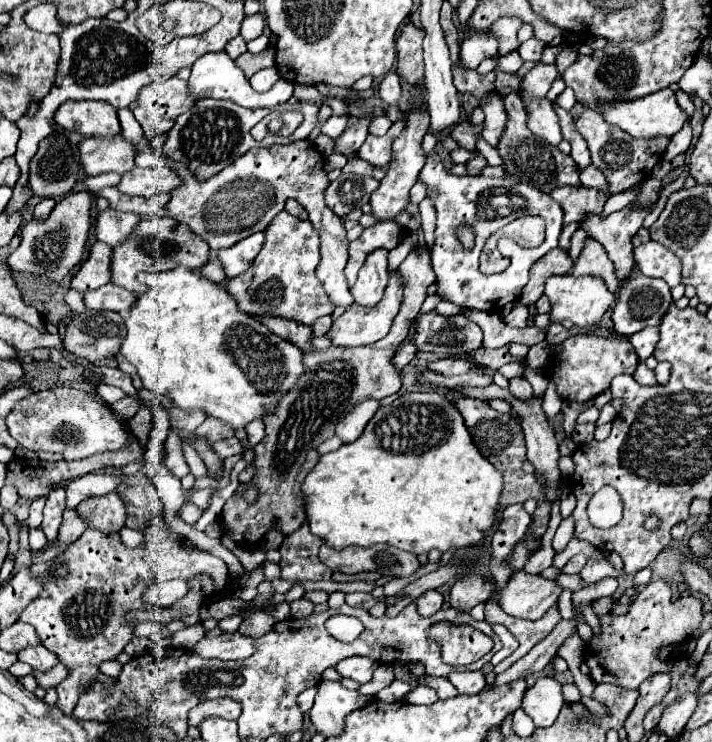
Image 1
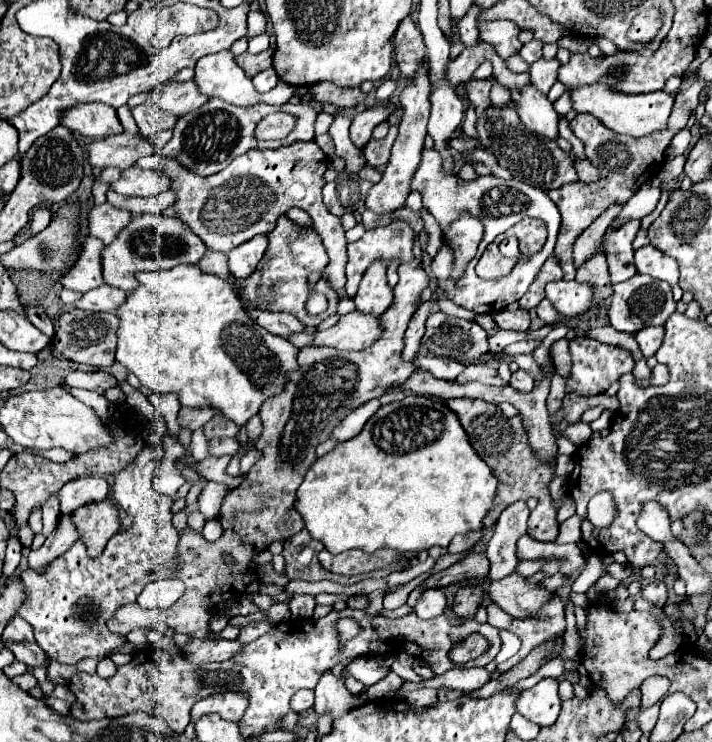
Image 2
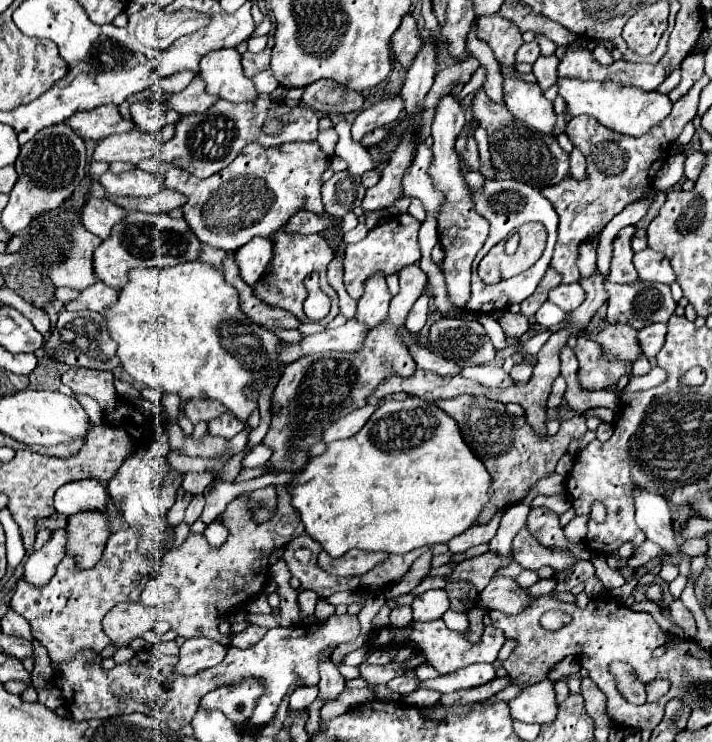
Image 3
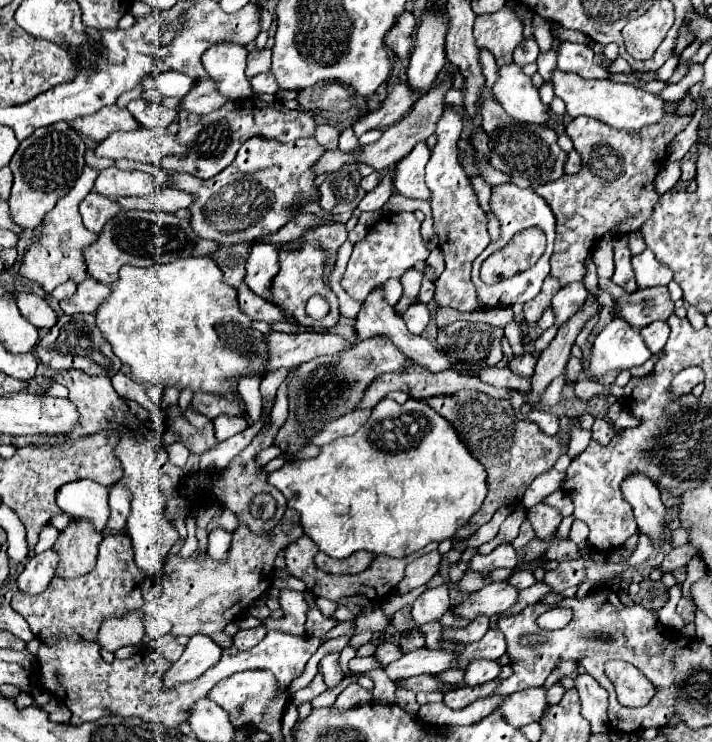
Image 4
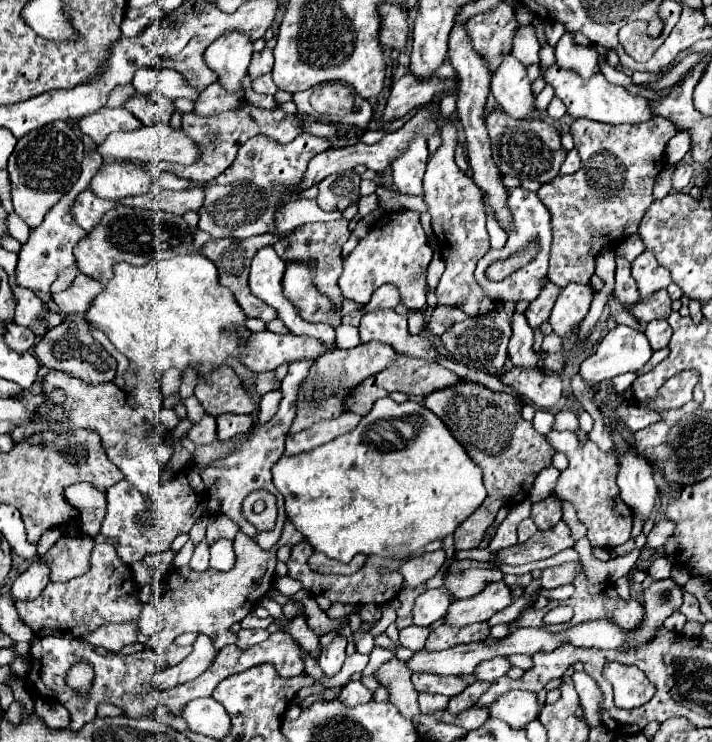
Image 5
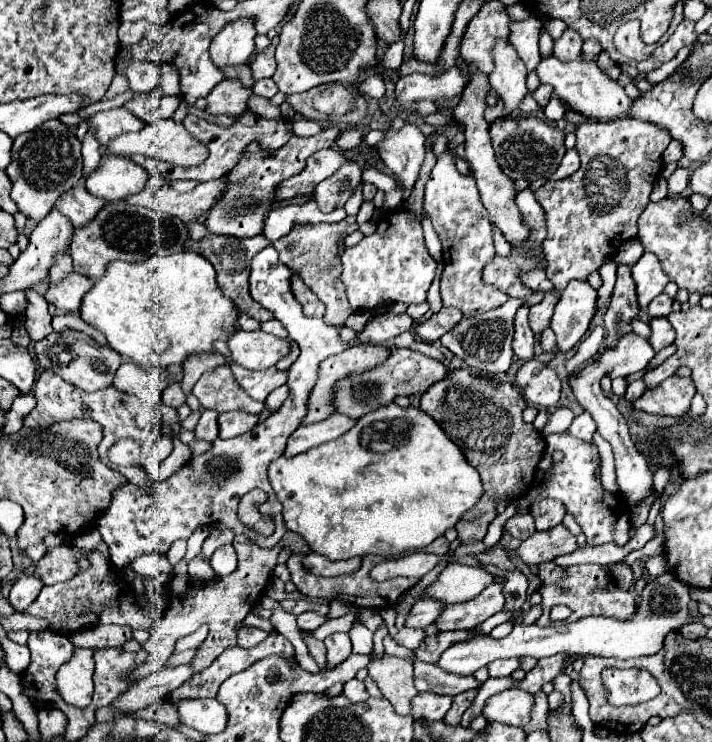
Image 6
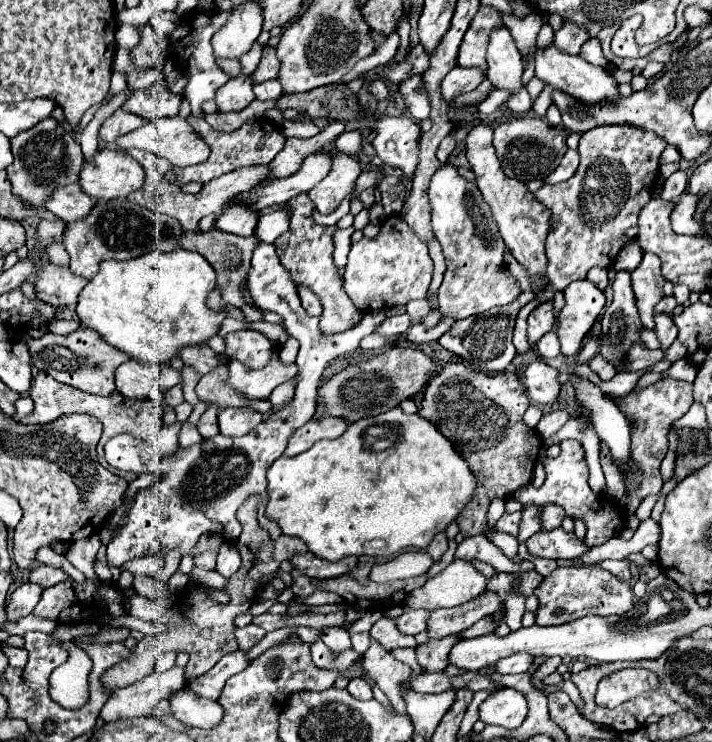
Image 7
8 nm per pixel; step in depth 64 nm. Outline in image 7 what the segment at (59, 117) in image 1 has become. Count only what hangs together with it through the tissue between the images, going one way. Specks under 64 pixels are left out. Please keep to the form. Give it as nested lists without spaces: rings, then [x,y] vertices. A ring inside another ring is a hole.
[[[116,110],[100,128],[100,138],[104,142],[114,142],[118,136],[128,134],[140,126],[144,126],[146,120],[142,116],[136,114],[128,114],[124,110]]]

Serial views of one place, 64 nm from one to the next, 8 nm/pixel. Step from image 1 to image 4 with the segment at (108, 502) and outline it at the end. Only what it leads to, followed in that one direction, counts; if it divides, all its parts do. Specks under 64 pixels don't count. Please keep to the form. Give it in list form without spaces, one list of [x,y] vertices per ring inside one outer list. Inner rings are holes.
[[[86,520],[70,522],[54,544],[54,550],[60,558],[56,576],[76,578],[88,574],[96,566],[96,552],[100,542],[102,534],[96,532]]]

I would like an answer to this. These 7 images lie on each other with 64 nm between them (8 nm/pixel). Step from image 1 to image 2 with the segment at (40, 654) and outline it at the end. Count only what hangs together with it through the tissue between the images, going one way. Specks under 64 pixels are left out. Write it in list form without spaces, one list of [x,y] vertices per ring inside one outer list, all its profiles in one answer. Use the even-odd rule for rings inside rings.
[[[12,642],[12,644],[4,644],[4,646],[16,656],[16,660],[24,662],[26,666],[36,668],[36,666],[42,666],[46,662],[46,652],[36,642],[32,642],[32,644]]]

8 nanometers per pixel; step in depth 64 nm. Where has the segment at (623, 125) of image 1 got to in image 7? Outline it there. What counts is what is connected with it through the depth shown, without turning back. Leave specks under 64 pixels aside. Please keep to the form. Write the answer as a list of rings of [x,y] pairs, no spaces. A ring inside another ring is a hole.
[[[550,44],[548,48],[538,48],[536,50],[536,76],[540,80],[544,80],[546,84],[554,86],[556,90],[566,92],[566,94],[582,100],[584,104],[590,104],[590,106],[598,104],[598,102],[604,102],[604,100],[616,102],[618,96],[620,96],[616,80],[604,68],[592,66],[590,62],[586,62],[580,56],[560,52],[554,44]]]

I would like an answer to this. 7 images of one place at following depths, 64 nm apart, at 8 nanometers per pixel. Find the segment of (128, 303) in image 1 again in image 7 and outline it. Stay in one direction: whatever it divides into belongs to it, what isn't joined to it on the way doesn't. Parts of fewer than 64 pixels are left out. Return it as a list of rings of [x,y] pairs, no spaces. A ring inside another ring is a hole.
[[[42,262],[34,276],[34,290],[42,302],[74,308],[78,294],[88,284],[86,278],[74,276],[68,266],[56,266],[52,262]]]

